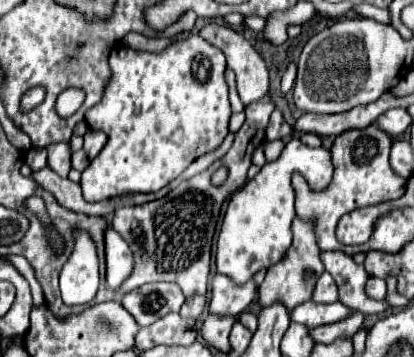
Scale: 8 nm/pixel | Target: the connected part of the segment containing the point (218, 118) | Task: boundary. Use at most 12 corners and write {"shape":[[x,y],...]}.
{"shape":[[114,46],[88,202],[158,192],[222,144],[226,58]]}

